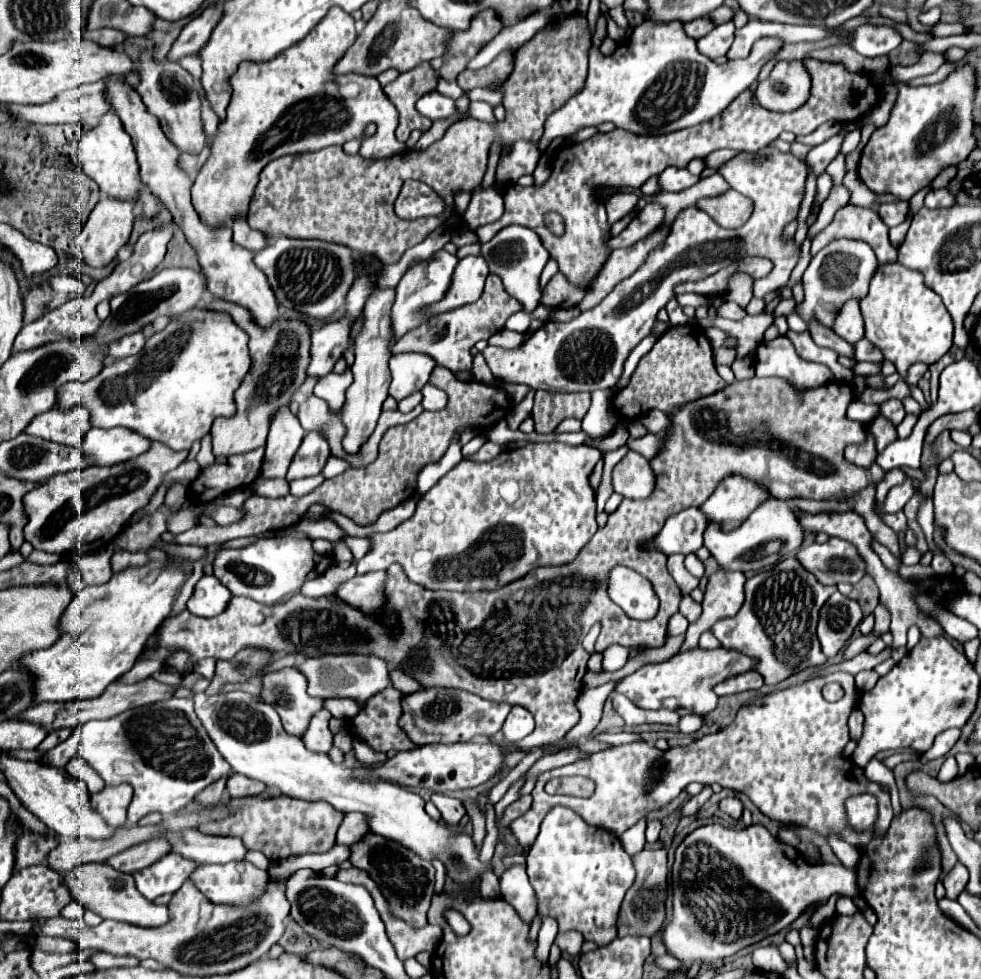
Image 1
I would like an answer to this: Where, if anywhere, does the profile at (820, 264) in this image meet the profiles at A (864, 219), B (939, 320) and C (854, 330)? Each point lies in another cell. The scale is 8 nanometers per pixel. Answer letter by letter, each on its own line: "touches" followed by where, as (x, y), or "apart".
A: touches (856, 240)
B: touches (869, 284)
C: touches (841, 308)

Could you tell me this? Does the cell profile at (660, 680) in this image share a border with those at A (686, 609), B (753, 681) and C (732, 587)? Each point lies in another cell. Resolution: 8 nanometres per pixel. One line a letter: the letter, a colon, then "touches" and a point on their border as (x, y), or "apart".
A: apart
B: touches (743, 672)
C: touches (688, 649)

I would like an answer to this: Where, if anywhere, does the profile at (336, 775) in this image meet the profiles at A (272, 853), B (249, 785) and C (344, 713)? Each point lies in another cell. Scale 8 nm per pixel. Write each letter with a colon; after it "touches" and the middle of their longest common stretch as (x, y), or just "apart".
A: touches (313, 800)
B: touches (252, 778)
C: apart

